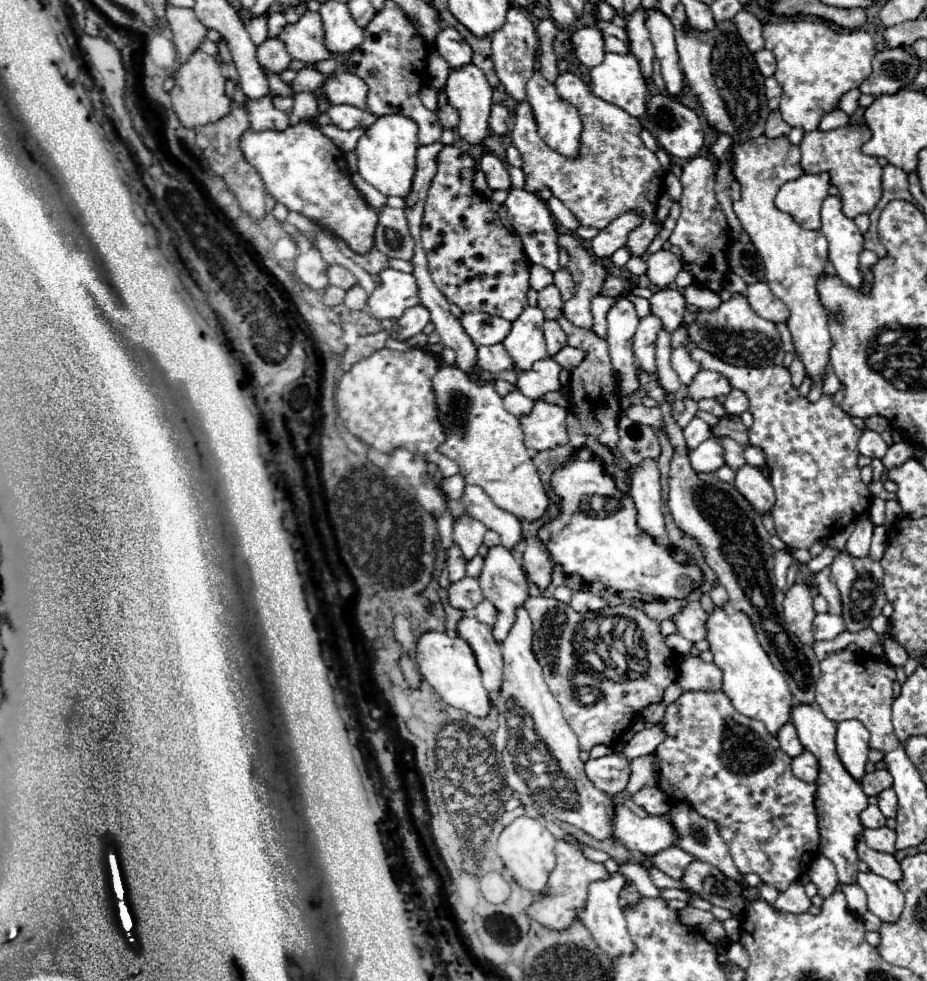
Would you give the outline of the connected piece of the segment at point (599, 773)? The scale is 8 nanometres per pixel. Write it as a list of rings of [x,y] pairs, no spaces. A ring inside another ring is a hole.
[[[609,754],[585,762],[585,774],[601,792],[615,796],[625,790],[631,774],[629,760],[623,754]]]

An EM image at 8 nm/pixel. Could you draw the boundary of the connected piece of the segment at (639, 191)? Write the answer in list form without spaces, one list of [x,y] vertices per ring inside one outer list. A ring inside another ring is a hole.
[[[561,72],[555,80],[555,86],[559,98],[571,102],[581,114],[583,132],[579,136],[579,156],[567,158],[549,148],[537,132],[529,102],[523,100],[523,104],[517,104],[513,114],[511,140],[513,146],[523,152],[521,170],[525,174],[525,188],[529,192],[535,192],[535,188],[551,190],[551,194],[573,212],[581,226],[591,226],[597,230],[603,230],[621,214],[639,210],[643,214],[643,222],[639,228],[631,230],[627,248],[631,256],[641,256],[663,228],[655,216],[655,208],[657,200],[665,192],[665,172],[657,156],[639,138],[641,122],[633,116],[627,116],[627,112],[623,112],[619,106],[607,104],[605,100],[593,96],[587,84],[573,72]]]

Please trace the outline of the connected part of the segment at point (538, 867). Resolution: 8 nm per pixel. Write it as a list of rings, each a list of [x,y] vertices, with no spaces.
[[[519,816],[501,832],[497,840],[497,854],[501,856],[505,868],[513,874],[519,886],[531,892],[543,892],[547,878],[555,868],[555,838],[539,820]]]

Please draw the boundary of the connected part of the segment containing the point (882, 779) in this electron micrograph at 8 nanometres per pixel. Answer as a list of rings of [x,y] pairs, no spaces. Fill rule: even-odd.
[[[877,770],[877,772],[865,774],[865,778],[861,780],[861,786],[867,796],[877,796],[881,790],[891,786],[891,774],[887,770]]]

